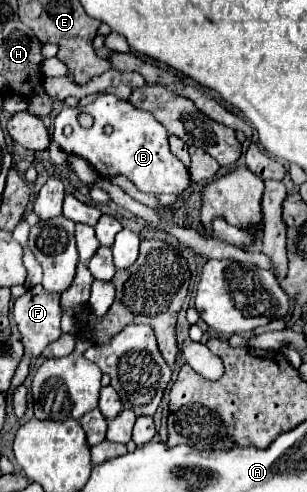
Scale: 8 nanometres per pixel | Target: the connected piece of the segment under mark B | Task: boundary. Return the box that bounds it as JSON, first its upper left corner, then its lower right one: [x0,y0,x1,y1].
[53,94,189,194]

